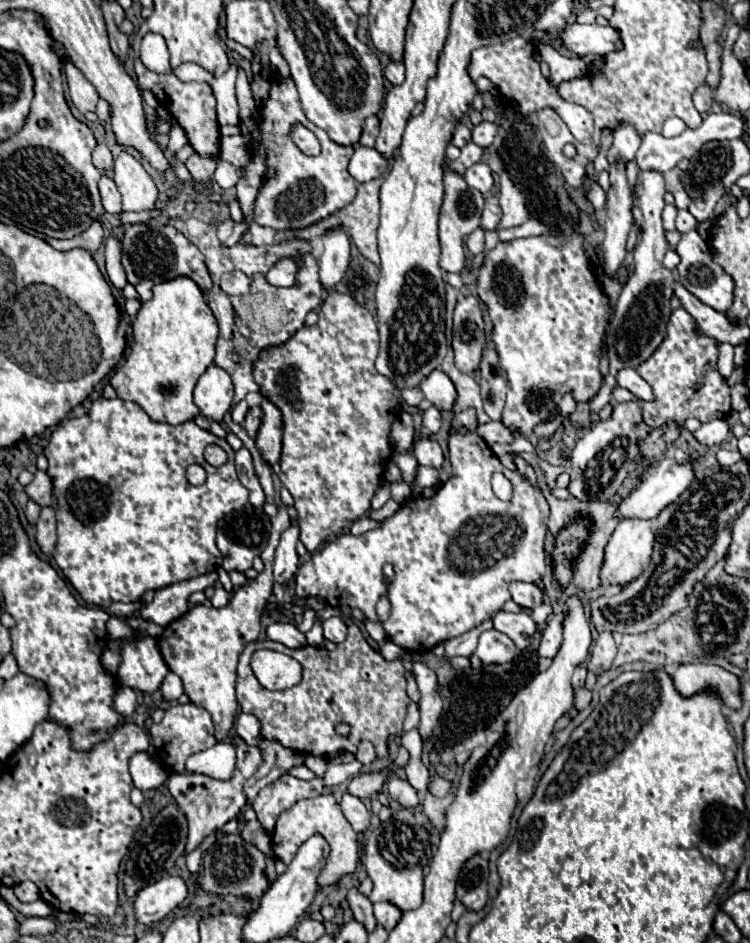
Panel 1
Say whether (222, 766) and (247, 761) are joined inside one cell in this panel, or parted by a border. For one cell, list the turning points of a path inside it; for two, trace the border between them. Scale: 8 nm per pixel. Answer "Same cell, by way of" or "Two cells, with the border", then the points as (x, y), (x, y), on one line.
Two cells, with the border (186, 772), (205, 774), (206, 776), (211, 776), (216, 780), (223, 781), (225, 779), (232, 778), (233, 771), (236, 767), (237, 748), (230, 741)

